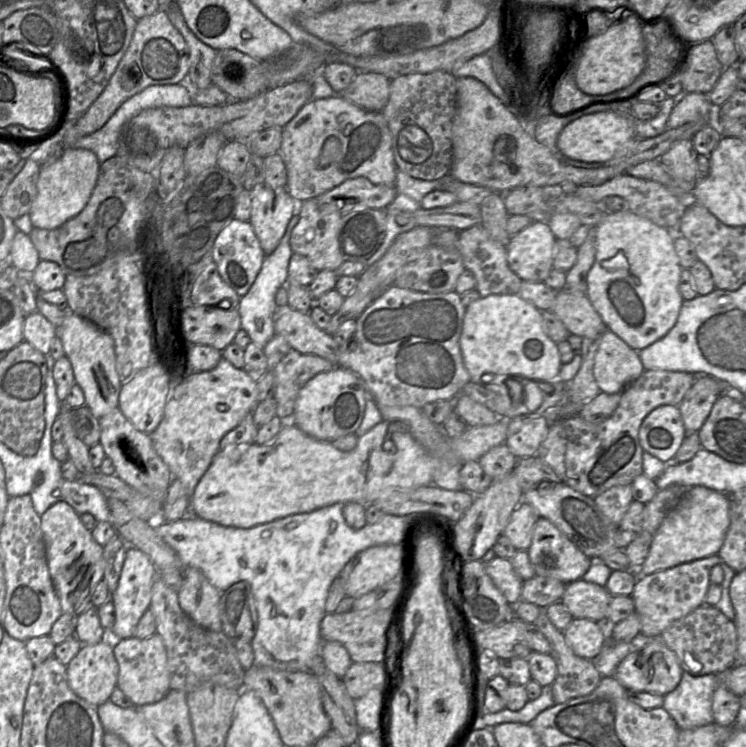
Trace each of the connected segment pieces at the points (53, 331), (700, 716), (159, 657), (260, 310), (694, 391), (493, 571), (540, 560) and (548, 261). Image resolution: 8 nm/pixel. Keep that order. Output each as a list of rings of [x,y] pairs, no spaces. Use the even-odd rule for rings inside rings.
[[[35,311],[24,318],[24,341],[31,344],[43,355],[49,355],[52,341],[57,336],[57,329],[40,312]]]
[[[683,672],[678,686],[664,696],[663,708],[680,730],[694,729],[714,722],[713,693],[717,674],[694,676]]]
[[[158,633],[146,639],[134,636],[113,639],[113,652],[119,665],[116,686],[131,699],[134,707],[156,703],[166,696],[170,690],[167,652]]]
[[[293,215],[291,217],[279,245],[271,254],[265,256],[254,283],[249,291],[240,298],[237,307],[241,317],[241,329],[248,333],[251,342],[261,348],[264,348],[275,335],[273,323],[273,315],[277,308],[275,295],[280,287],[286,286],[288,283],[288,266],[293,254],[290,247],[290,236],[298,221],[299,215]]]
[[[696,375],[696,381],[678,406],[687,433],[701,429],[725,386],[726,383],[710,375]]]
[[[496,556],[485,563],[485,569],[509,604],[515,607],[521,601],[524,580],[515,572],[511,561]]]
[[[539,517],[527,550],[536,575],[565,584],[581,579],[593,561],[548,519]]]
[[[532,221],[523,230],[511,236],[506,246],[510,269],[522,281],[543,282],[553,268],[556,241],[547,221]]]

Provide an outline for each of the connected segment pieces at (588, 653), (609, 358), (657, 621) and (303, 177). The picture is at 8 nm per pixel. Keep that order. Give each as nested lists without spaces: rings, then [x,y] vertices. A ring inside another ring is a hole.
[[[573,618],[563,633],[567,644],[576,655],[593,660],[606,640],[607,626],[590,619]]]
[[[607,329],[600,337],[593,367],[601,391],[621,393],[644,372],[638,352]]]
[[[715,554],[638,578],[631,596],[635,612],[641,620],[641,637],[644,640],[660,638],[671,623],[703,605],[711,583],[710,570],[720,563],[722,563],[720,556]]]
[[[341,94],[308,101],[282,127],[278,153],[287,171],[286,190],[299,203],[357,177],[365,177],[374,184],[395,185],[397,166],[392,135],[382,112],[362,109]]]

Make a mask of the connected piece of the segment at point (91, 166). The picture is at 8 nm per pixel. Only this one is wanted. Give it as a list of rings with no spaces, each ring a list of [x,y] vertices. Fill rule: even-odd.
[[[82,148],[66,149],[55,162],[41,165],[37,196],[28,212],[33,227],[56,229],[78,215],[88,203],[96,186],[100,165],[92,151]]]

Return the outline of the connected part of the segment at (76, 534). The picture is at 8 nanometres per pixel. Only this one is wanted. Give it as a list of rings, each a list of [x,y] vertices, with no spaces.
[[[64,501],[56,502],[41,515],[41,530],[50,577],[61,609],[63,613],[78,616],[92,606],[92,594],[104,577],[103,547],[82,524],[80,515]]]

